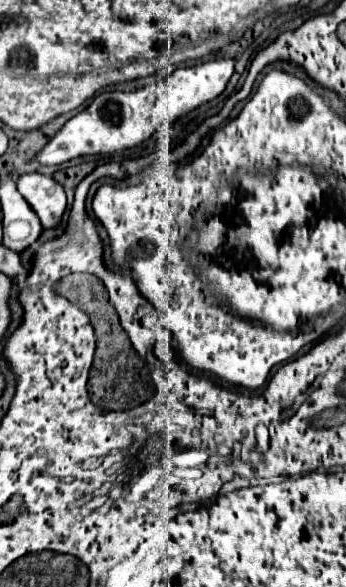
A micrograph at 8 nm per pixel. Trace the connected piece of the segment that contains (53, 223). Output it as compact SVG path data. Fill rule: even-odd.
M22 174L18 178L18 192L36 210L44 228L58 228L66 210L66 194L62 186L44 174Z

